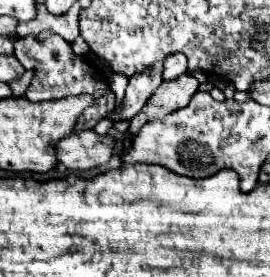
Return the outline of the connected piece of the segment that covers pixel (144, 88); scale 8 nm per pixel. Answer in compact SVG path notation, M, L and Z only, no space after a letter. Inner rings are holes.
M155 62L153 66L147 66L141 74L133 74L133 78L129 78L129 86L125 90L123 106L115 108L111 114L107 114L107 120L119 122L119 120L129 120L135 114L139 114L143 110L145 102L149 100L149 94L153 94L153 90L157 90L157 86L163 82L161 70L163 70L163 64Z

